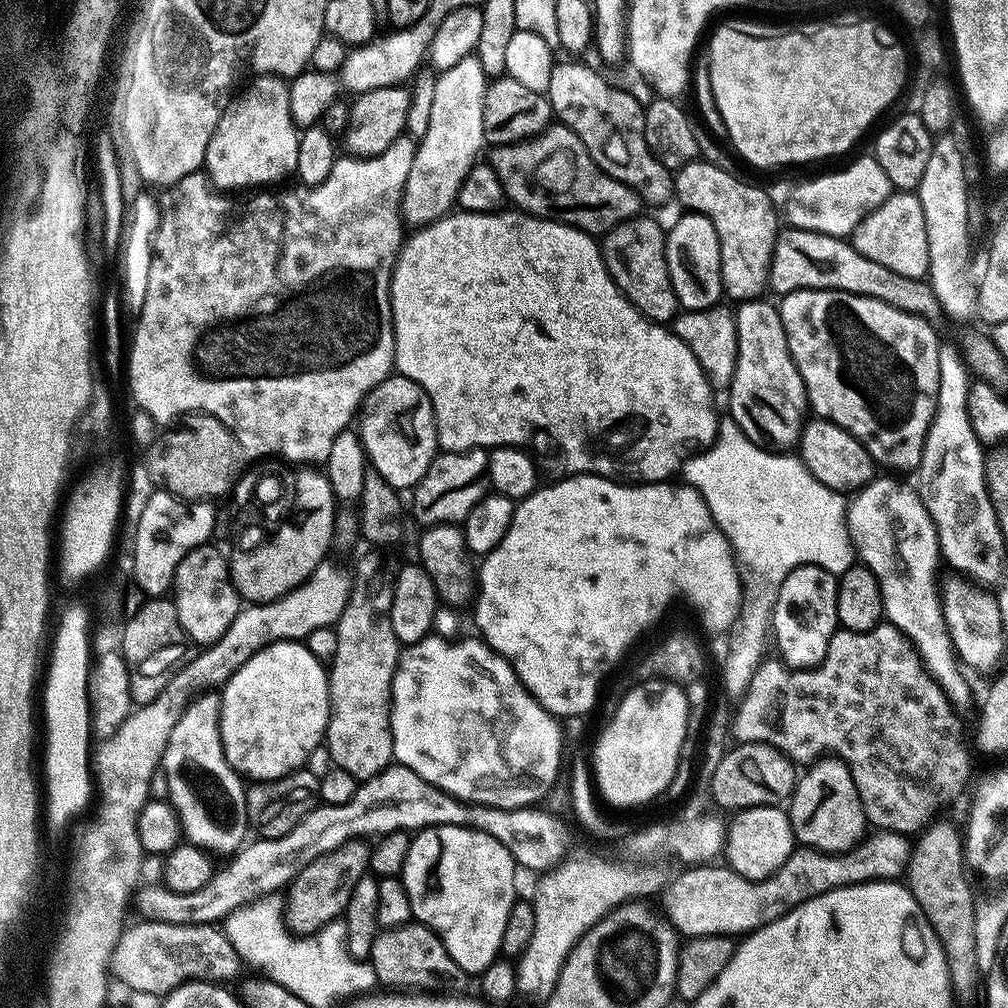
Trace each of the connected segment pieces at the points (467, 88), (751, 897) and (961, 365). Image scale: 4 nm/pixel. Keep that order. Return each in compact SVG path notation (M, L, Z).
M475 54L462 58L462 62L450 66L450 70L439 73L435 81L434 106L430 106L430 126L426 126L426 134L416 145L414 162L410 162L410 178L406 178L404 187L402 216L412 226L432 224L453 211L458 190L462 190L462 182L466 174L470 174L470 170L481 159L480 151L486 148L482 126L482 106L490 80L484 75L482 62L478 62Z
M876 830L852 851L841 854L825 854L813 848L797 847L790 858L782 862L779 870L765 880L747 880L727 866L688 866L668 885L663 885L662 916L684 938L718 935L734 938L739 934L755 932L782 918L791 908L826 894L831 888L840 888L844 884L864 884L867 880L896 880L903 877L909 855L910 840L907 835Z
M941 343L938 350L936 413L928 427L920 466L914 476L914 487L936 527L943 563L947 567L949 564L953 573L977 585L996 586L1005 579L1006 537L998 526L988 493L984 473L986 448L974 434L974 426L970 426L968 399L973 383L965 353L963 356L954 345Z

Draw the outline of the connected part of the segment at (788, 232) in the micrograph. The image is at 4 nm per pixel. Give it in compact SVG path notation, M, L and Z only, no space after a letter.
M791 226L785 229L785 232L783 229L777 235L776 245L772 250L772 265L768 270L768 288L776 291L777 297L803 288L829 288L832 292L878 298L916 316L928 318L931 317L932 308L934 312L932 286L927 279L915 280L894 274L894 270L887 266L882 266L871 258L862 258L862 254L858 254L858 250L847 239Z

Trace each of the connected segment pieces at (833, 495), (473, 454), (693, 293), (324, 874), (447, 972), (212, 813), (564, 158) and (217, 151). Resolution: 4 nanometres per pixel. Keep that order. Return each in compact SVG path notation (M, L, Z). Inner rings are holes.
M724 418L716 425L716 438L711 446L688 457L682 469L683 483L689 484L706 502L714 522L727 538L732 552L736 556L739 567L743 569L742 599L740 615L732 625L728 636L728 652L723 653L722 660L728 663L728 682L722 686L726 692L732 688L729 697L739 698L744 695L740 688L747 690L750 678L765 660L764 647L770 644L772 627L772 606L776 602L776 592L782 586L786 574L798 566L813 564L822 566L830 574L840 577L854 563L852 540L848 536L848 510L846 496L843 492L830 490L830 486L822 486L814 474L808 472L799 455L789 454L784 450L759 448L731 418Z
M472 448L468 452L441 451L430 462L426 474L411 489L410 516L420 526L434 524L459 525L468 517L470 510L482 497L489 495L488 452L482 448Z
M685 211L683 215L684 217L666 232L666 262L674 294L684 310L717 307L725 295L725 290L722 282L720 243L714 230L714 222L697 212Z
M363 839L348 840L342 846L314 858L310 866L303 868L292 879L286 889L288 901L282 904L284 922L288 925L289 932L300 938L312 936L332 920L343 917L350 902L350 894L354 894L355 884L369 871L369 851L369 845Z
M409 922L376 933L368 960L377 981L388 990L407 990L412 994L456 994L466 974L446 954L446 946L424 924Z
M208 690L190 699L182 718L174 722L174 730L170 730L170 742L166 742L162 770L168 783L168 800L180 819L187 843L196 844L205 850L217 848L220 852L232 854L245 843L244 835L250 832L246 814L246 784L240 773L230 766L230 762L226 762L220 733L220 696L213 692Z
M553 123L539 136L517 144L498 144L491 151L490 163L494 174L498 174L498 182L502 182L505 197L530 216L559 220L600 238L614 230L614 226L641 215L640 195L602 171L590 158L586 146L582 146L578 134L564 124Z
M260 74L255 79L237 100L235 97L225 108L210 138L210 146L206 146L203 171L220 190L260 190L265 186L276 186L272 184L291 177L298 166L300 132L292 120L289 81L271 74Z

